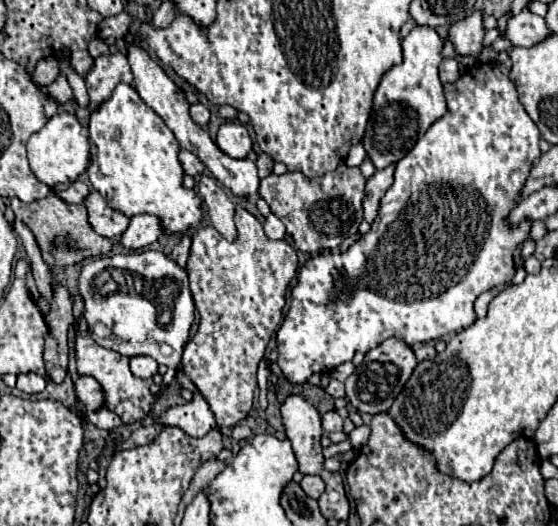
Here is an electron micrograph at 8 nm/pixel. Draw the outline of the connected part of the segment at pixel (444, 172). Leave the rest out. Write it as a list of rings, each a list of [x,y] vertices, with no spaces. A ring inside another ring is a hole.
[[[497,62],[475,64],[453,84],[443,84],[443,92],[447,114],[397,162],[395,184],[383,196],[379,218],[375,218],[371,230],[351,244],[349,250],[341,254],[319,254],[299,268],[287,316],[277,330],[277,364],[289,382],[303,384],[315,372],[331,372],[351,360],[355,352],[365,354],[389,336],[401,336],[409,346],[415,346],[417,342],[439,340],[449,332],[459,332],[475,322],[473,304],[481,292],[513,280],[513,252],[529,238],[531,220],[511,226],[507,216],[521,202],[521,188],[533,166],[531,162],[541,156],[539,130],[521,106],[515,84],[501,74]],[[423,216],[425,224],[431,224],[431,252],[425,246],[427,240],[421,230]]]

